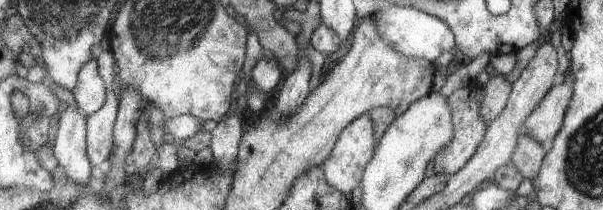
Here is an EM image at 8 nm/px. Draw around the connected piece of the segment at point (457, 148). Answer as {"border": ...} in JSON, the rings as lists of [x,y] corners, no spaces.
{"border":[[[470,81],[466,87],[455,90],[447,99],[450,110],[453,111],[453,137],[449,144],[446,144],[437,154],[434,155],[433,169],[435,174],[445,174],[450,176],[456,171],[462,170],[463,165],[469,161],[471,155],[475,154],[475,149],[482,142],[483,135],[486,134],[488,124],[483,121],[483,115],[479,115],[482,104],[484,87],[477,81]]]}

